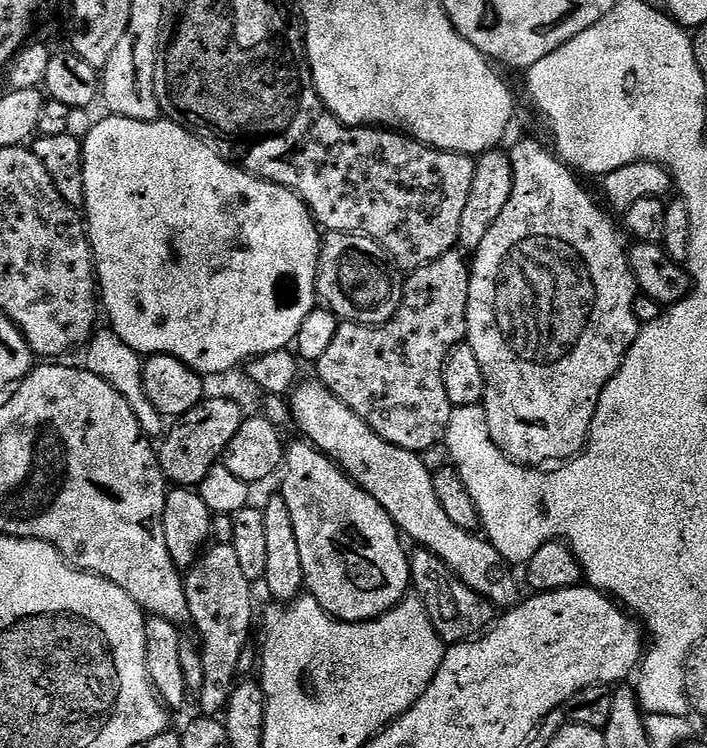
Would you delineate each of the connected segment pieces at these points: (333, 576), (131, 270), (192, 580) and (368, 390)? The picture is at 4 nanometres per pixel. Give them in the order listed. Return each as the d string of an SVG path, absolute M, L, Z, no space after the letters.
M296 438L293 444L289 443L287 445L282 465L283 476L284 481L281 482L278 492L279 495L283 496L286 506L290 509L290 519L294 521L294 535L298 538L298 554L302 558L304 586L307 595L313 596L334 619L348 620L352 624L357 624L359 620L376 620L379 616L386 615L394 605L399 604L401 600L409 595L412 570L409 553L407 551L404 553L405 541L402 539L400 529L390 518L390 514L386 514L386 510L382 510L382 506L378 506L378 502L373 496L366 494L364 488L358 487L349 476L344 475L344 469L340 465L334 463L329 456L319 452L313 444L309 444L303 438Z
M105 115L105 120L100 120L88 132L88 137L83 137L84 145L84 207L83 215L86 217L86 227L88 229L88 241L92 243L92 258L96 261L96 279L98 281L98 296L102 301L102 308L108 311L107 323L112 331L118 334L118 338L122 338L122 342L126 342L126 346L130 346L134 351L149 356L173 356L181 360L186 366L190 366L195 372L200 373L205 378L211 376L220 376L223 372L231 370L235 364L240 366L247 365L248 361L256 359L257 356L273 352L279 348L288 348L295 341L298 334L298 326L302 326L302 322L306 318L306 314L310 314L312 309L317 307L318 297L316 294L316 271L318 270L318 262L320 261L320 246L322 243L322 232L316 223L316 219L312 216L305 205L304 200L297 192L291 192L284 184L275 184L269 180L263 180L261 176L254 176L250 172L245 172L243 167L237 166L229 162L221 153L218 153L207 144L204 140L198 139L194 133L188 128L178 126L173 120L161 118L159 120L131 120L125 116Z
M231 543L214 544L187 569L184 576L186 602L192 615L190 624L200 635L200 708L208 718L223 713L238 683L238 662L244 648L250 644L248 635L252 632L254 588L253 581L242 574L238 554L234 554Z
M453 250L442 254L442 258L438 258L434 262L424 264L421 268L411 269L410 275L404 280L404 297L400 303L400 308L396 311L396 317L387 320L384 324L349 324L341 323L338 334L334 334L333 340L330 342L326 354L322 354L322 358L318 358L314 362L315 379L322 381L328 389L338 398L338 402L346 402L346 406L350 406L350 410L354 410L354 414L358 414L358 418L362 418L362 422L366 422L366 426L370 426L370 430L374 430L374 434L381 436L386 442L390 442L394 446L398 446L402 450L410 450L421 454L427 453L427 448L432 448L436 443L443 441L448 434L450 426L450 414L453 406L450 398L446 398L446 386L442 382L442 374L444 373L444 363L447 362L448 356L452 350L468 339L468 295L470 294L470 264L469 261L459 251Z

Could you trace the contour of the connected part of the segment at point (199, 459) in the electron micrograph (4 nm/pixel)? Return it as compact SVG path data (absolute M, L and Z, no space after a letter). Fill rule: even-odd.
M216 396L205 398L200 401L194 410L190 410L185 416L179 417L176 424L165 431L158 444L158 455L164 476L173 485L195 489L210 474L215 464L221 463L224 459L224 451L228 449L230 438L238 434L238 426L246 418L243 412L232 400L223 400ZM161 443L161 444L160 444Z

